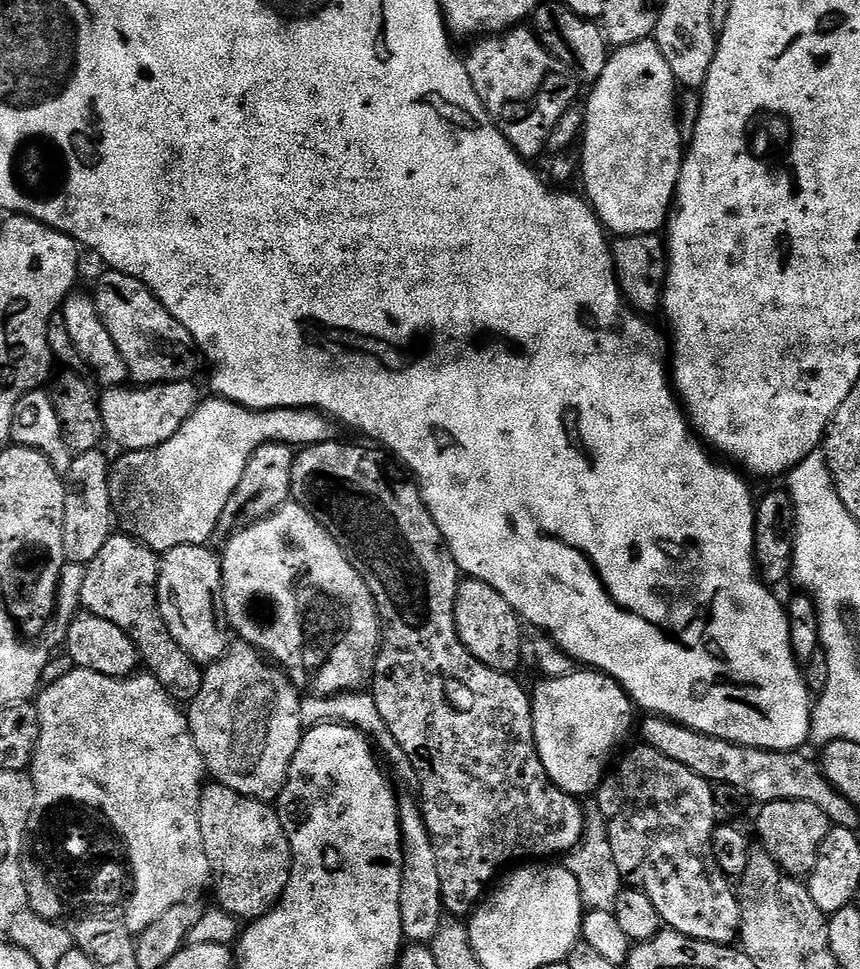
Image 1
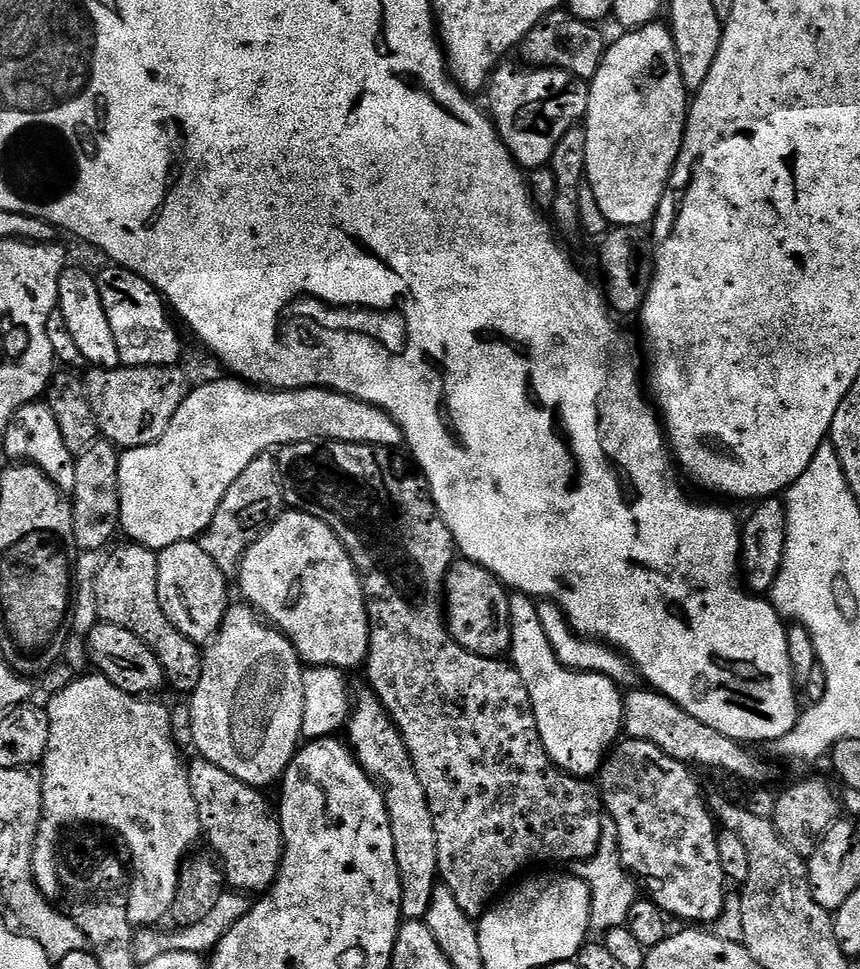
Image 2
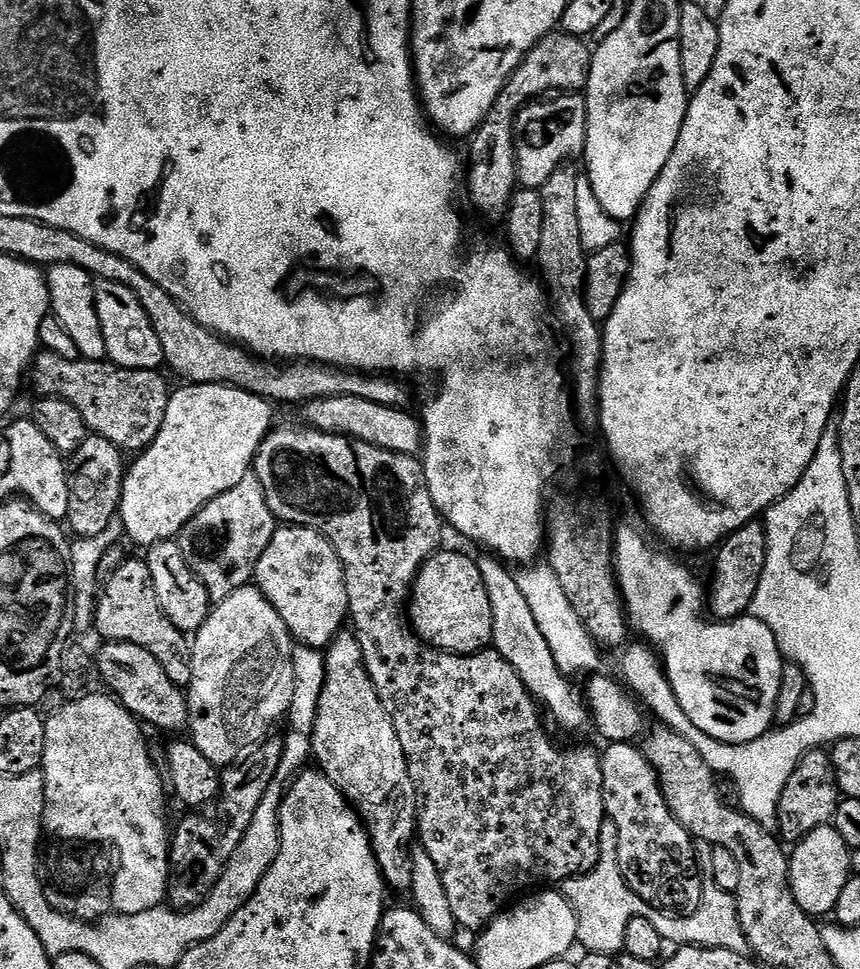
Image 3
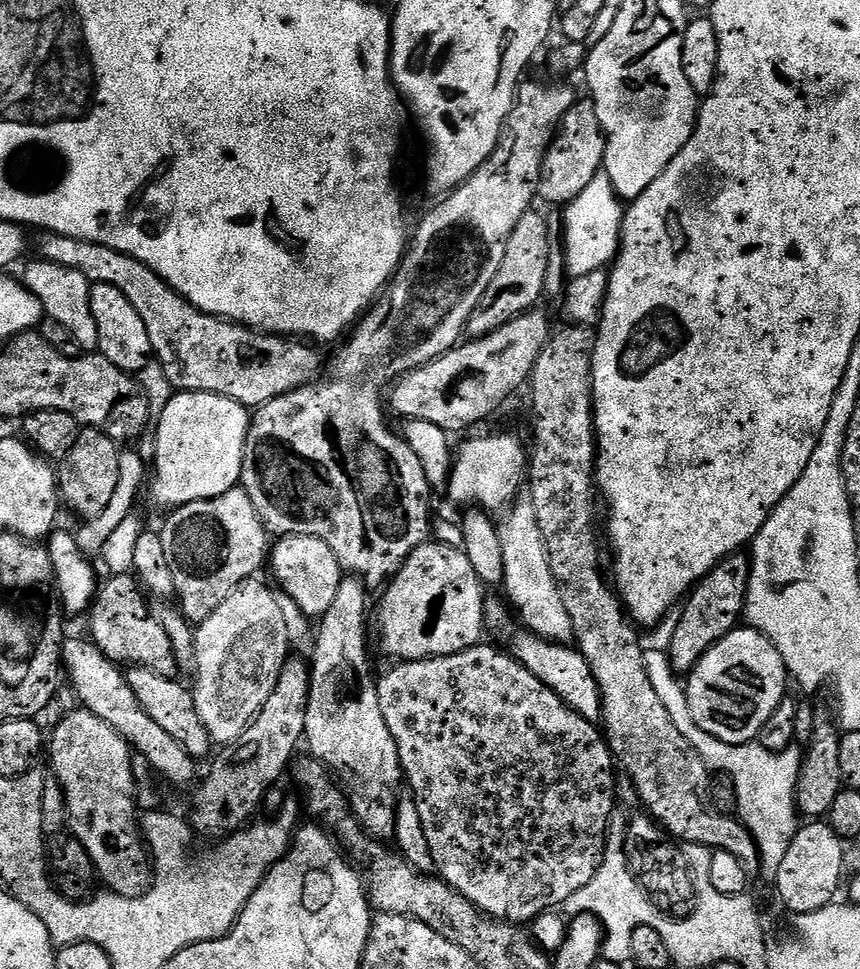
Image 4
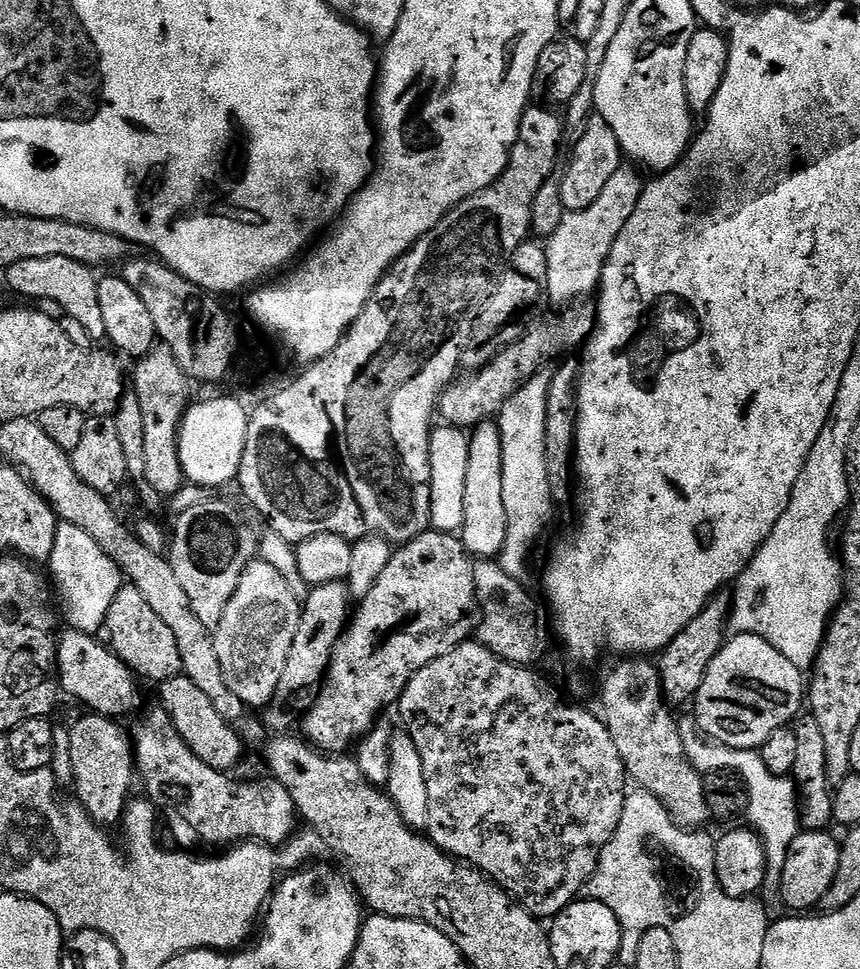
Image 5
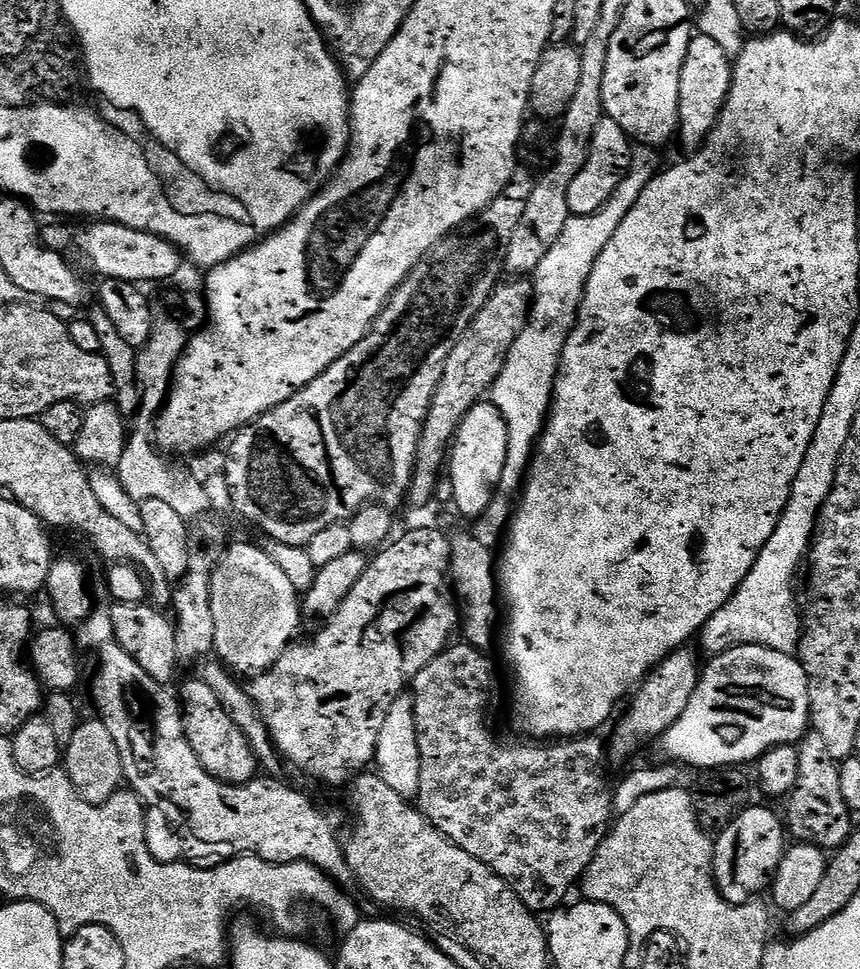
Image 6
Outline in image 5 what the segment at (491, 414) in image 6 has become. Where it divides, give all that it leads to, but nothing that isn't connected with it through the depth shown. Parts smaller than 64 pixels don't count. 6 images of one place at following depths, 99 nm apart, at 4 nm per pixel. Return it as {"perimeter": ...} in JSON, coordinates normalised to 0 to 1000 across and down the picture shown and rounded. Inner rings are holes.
{"perimeter":[[[564,436],[548,443],[544,450],[544,476],[541,495],[541,535],[533,548],[545,573],[576,577],[588,555],[588,526],[584,522],[584,452],[581,439]]]}

